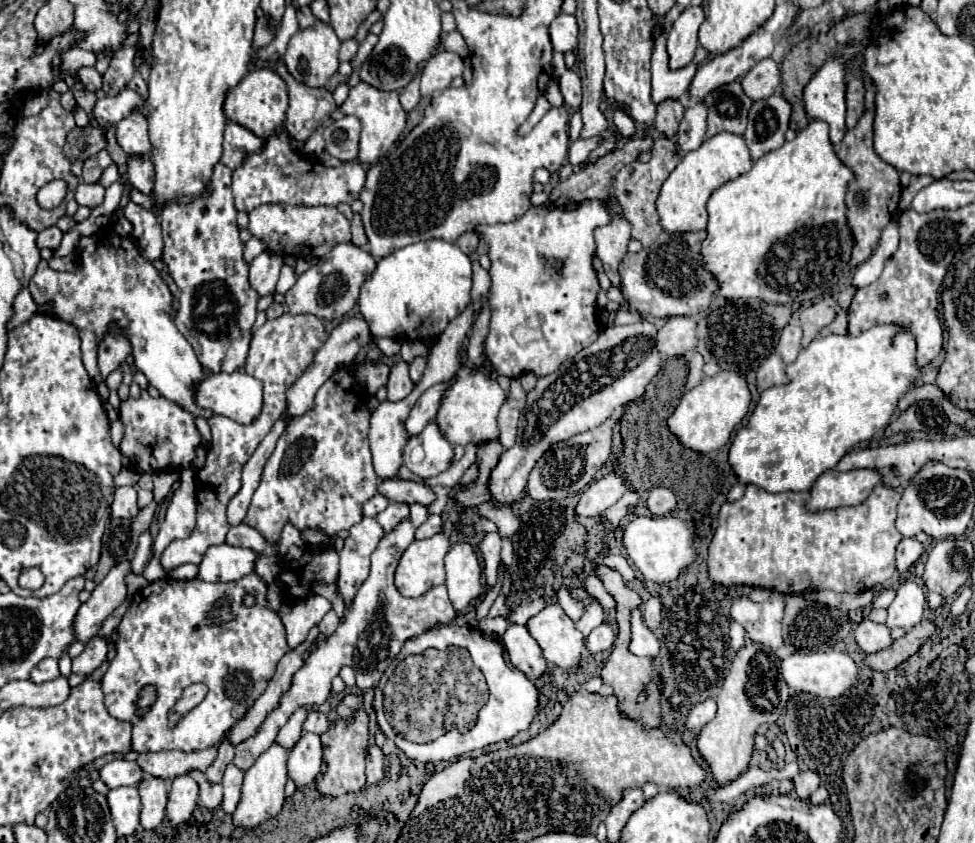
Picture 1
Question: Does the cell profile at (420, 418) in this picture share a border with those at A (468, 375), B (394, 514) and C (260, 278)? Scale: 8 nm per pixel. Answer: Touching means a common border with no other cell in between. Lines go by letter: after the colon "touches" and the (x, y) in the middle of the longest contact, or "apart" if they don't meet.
A: touches (440, 398)
B: apart
C: apart

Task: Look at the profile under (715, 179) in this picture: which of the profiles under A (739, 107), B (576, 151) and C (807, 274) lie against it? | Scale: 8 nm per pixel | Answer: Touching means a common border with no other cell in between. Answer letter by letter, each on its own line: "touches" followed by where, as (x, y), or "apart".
A: touches (724, 132)
B: apart
C: touches (719, 187)

